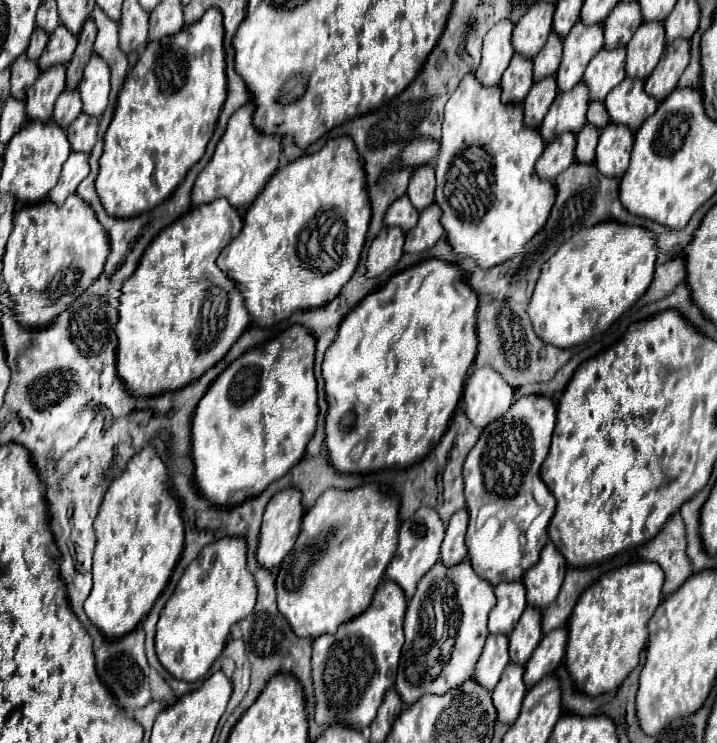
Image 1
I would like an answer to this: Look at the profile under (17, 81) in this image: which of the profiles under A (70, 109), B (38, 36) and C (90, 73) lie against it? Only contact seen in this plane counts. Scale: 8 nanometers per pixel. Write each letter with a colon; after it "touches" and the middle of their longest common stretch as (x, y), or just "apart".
A: apart
B: touches (30, 58)
C: apart

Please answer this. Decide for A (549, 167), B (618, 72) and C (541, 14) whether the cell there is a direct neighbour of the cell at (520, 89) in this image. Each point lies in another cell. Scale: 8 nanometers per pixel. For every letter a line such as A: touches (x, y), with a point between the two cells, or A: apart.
A: apart
B: apart
C: touches (524, 55)

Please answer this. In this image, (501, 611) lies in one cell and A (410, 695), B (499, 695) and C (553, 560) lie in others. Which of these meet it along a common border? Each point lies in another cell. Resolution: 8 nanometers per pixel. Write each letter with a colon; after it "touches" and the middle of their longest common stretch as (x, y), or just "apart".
A: touches (491, 610)
B: apart
C: touches (525, 591)

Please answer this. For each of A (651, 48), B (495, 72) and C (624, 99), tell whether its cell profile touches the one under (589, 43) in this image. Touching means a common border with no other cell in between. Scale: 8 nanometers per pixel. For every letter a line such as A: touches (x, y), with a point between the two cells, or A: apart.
A: apart
B: apart
C: apart

